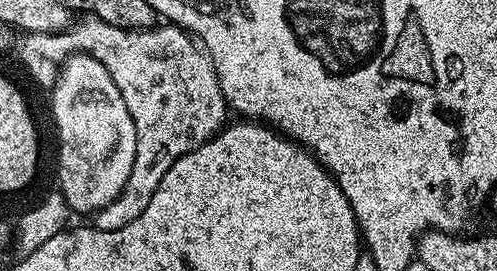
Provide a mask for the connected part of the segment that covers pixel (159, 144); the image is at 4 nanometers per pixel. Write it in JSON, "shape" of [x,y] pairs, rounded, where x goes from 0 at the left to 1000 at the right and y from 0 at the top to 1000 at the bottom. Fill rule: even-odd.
{"shape":[[[167,70],[145,89],[143,103],[121,122],[58,122],[36,155],[38,225],[54,251],[54,269],[87,325],[101,332],[111,310],[113,280],[137,210],[169,196],[211,247],[219,280],[243,336],[243,354],[266,428],[274,472],[274,583],[268,587],[266,627],[249,697],[217,760],[203,764],[187,790],[189,841],[203,852],[235,852],[258,823],[268,823],[292,764],[300,764],[300,734],[308,734],[308,705],[316,705],[316,675],[332,661],[332,631],[364,587],[364,572],[380,572],[396,542],[404,542],[421,513],[429,513],[443,476],[459,458],[461,391],[449,362],[441,295],[433,273],[433,236],[414,192],[396,162],[372,107],[342,85],[314,89],[310,107],[245,107],[227,100],[209,77]]]}

